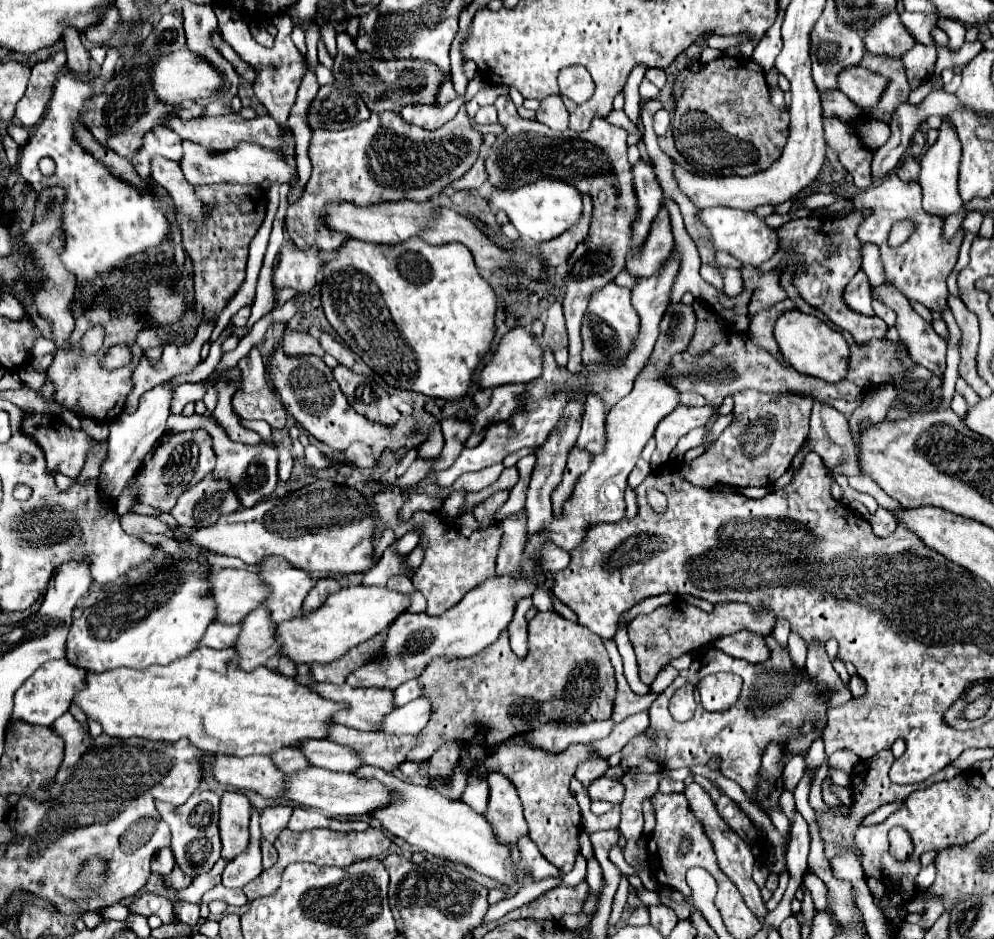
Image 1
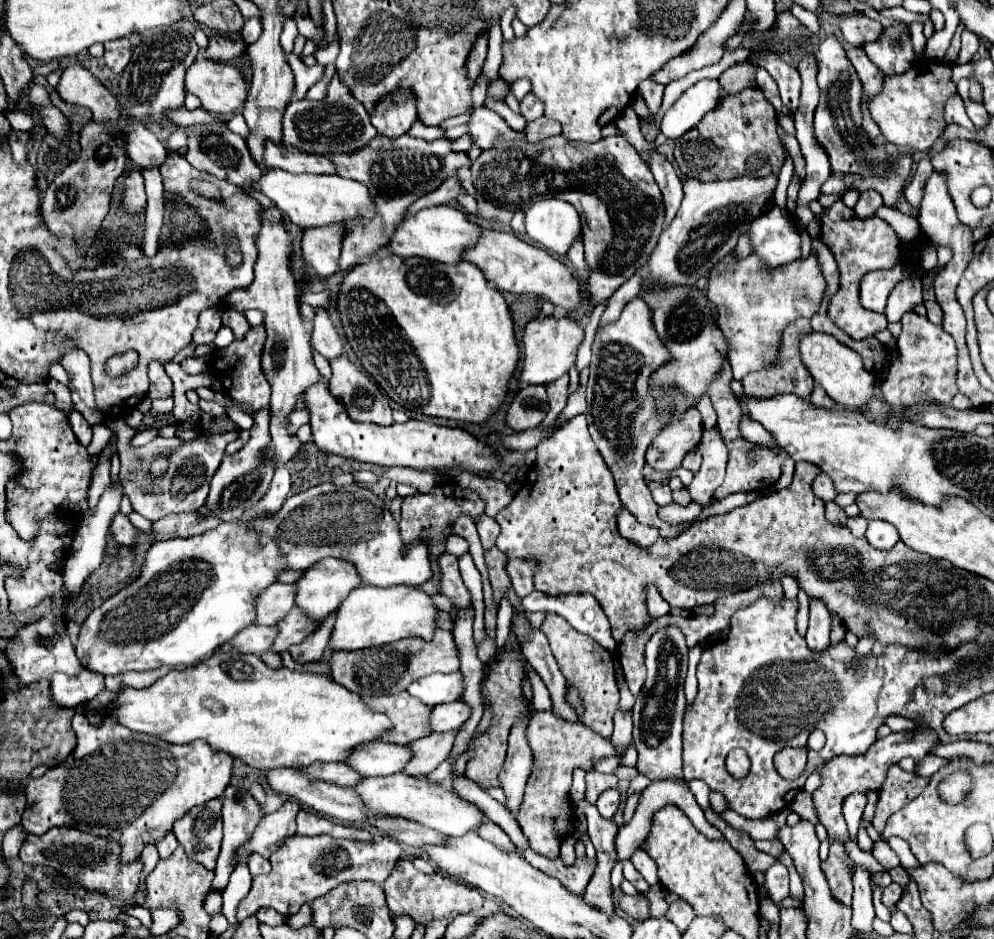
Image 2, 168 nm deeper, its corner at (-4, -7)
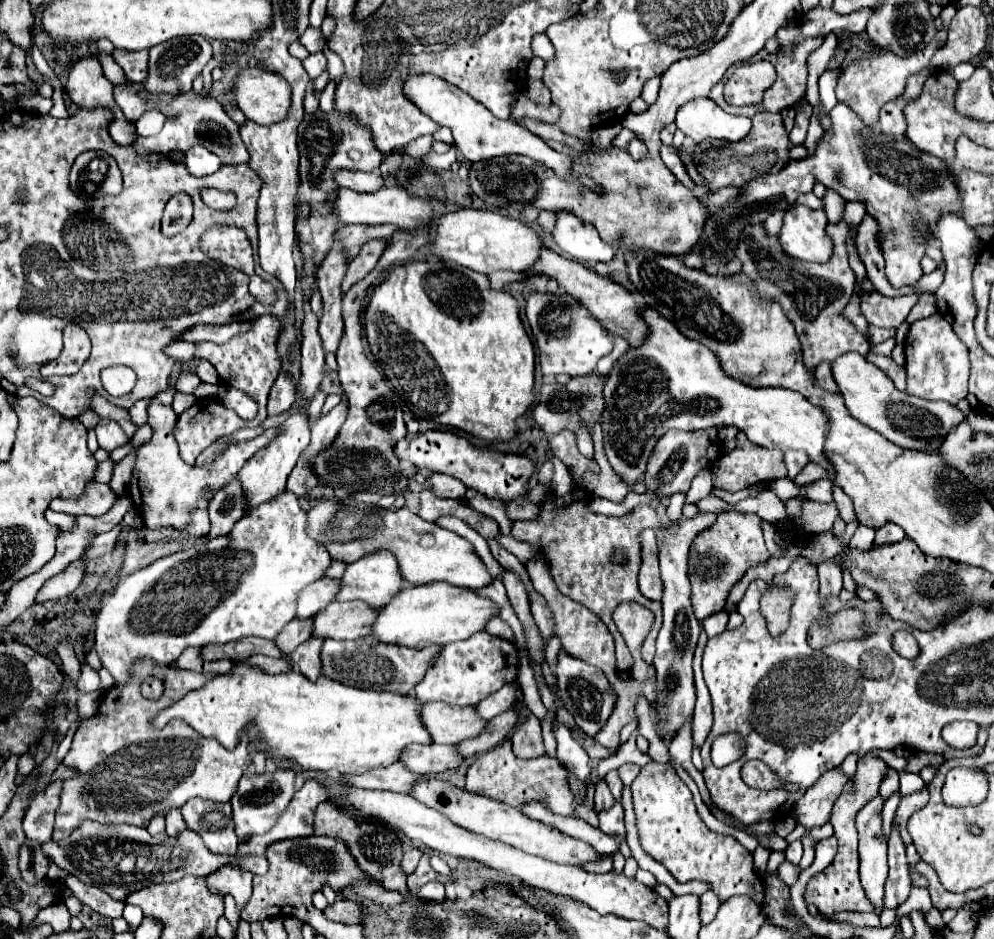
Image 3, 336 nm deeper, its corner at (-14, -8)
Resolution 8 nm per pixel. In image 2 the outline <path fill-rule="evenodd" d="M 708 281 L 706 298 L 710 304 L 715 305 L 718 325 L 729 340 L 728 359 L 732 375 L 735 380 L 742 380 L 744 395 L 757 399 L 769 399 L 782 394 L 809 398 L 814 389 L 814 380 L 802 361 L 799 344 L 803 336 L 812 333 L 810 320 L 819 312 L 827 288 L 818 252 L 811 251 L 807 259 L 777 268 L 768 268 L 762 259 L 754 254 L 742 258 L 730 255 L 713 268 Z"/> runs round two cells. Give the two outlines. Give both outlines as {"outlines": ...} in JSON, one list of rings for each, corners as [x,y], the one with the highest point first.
{"outlines":[[[[811,251],[807,259],[797,263],[785,264],[777,268],[768,268],[759,256],[751,254],[748,257],[737,258],[727,256],[718,263],[711,272],[709,284],[705,289],[706,298],[715,305],[718,314],[717,322],[723,334],[730,343],[728,359],[735,380],[742,380],[751,373],[765,370],[768,366],[776,365],[778,348],[782,343],[782,332],[786,325],[796,318],[812,319],[819,312],[827,282],[824,279],[818,252]]],[[[796,318],[794,321],[786,325],[786,329],[782,332],[782,343],[778,348],[778,360],[776,365],[768,366],[765,370],[751,373],[742,379],[744,395],[757,399],[769,399],[776,395],[792,394],[807,399],[810,397],[814,389],[814,380],[811,372],[806,369],[799,352],[799,344],[803,336],[812,333],[812,325],[808,318]]]]}

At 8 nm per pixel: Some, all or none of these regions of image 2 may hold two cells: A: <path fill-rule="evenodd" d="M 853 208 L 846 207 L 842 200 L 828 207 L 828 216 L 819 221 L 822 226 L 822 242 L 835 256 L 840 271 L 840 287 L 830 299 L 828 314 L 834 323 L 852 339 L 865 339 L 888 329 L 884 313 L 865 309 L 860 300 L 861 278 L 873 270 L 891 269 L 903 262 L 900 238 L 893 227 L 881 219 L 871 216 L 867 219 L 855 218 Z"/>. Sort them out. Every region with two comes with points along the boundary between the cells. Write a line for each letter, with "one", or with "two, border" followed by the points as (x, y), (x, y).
A: two, border (827, 217), (835, 221), (854, 218)

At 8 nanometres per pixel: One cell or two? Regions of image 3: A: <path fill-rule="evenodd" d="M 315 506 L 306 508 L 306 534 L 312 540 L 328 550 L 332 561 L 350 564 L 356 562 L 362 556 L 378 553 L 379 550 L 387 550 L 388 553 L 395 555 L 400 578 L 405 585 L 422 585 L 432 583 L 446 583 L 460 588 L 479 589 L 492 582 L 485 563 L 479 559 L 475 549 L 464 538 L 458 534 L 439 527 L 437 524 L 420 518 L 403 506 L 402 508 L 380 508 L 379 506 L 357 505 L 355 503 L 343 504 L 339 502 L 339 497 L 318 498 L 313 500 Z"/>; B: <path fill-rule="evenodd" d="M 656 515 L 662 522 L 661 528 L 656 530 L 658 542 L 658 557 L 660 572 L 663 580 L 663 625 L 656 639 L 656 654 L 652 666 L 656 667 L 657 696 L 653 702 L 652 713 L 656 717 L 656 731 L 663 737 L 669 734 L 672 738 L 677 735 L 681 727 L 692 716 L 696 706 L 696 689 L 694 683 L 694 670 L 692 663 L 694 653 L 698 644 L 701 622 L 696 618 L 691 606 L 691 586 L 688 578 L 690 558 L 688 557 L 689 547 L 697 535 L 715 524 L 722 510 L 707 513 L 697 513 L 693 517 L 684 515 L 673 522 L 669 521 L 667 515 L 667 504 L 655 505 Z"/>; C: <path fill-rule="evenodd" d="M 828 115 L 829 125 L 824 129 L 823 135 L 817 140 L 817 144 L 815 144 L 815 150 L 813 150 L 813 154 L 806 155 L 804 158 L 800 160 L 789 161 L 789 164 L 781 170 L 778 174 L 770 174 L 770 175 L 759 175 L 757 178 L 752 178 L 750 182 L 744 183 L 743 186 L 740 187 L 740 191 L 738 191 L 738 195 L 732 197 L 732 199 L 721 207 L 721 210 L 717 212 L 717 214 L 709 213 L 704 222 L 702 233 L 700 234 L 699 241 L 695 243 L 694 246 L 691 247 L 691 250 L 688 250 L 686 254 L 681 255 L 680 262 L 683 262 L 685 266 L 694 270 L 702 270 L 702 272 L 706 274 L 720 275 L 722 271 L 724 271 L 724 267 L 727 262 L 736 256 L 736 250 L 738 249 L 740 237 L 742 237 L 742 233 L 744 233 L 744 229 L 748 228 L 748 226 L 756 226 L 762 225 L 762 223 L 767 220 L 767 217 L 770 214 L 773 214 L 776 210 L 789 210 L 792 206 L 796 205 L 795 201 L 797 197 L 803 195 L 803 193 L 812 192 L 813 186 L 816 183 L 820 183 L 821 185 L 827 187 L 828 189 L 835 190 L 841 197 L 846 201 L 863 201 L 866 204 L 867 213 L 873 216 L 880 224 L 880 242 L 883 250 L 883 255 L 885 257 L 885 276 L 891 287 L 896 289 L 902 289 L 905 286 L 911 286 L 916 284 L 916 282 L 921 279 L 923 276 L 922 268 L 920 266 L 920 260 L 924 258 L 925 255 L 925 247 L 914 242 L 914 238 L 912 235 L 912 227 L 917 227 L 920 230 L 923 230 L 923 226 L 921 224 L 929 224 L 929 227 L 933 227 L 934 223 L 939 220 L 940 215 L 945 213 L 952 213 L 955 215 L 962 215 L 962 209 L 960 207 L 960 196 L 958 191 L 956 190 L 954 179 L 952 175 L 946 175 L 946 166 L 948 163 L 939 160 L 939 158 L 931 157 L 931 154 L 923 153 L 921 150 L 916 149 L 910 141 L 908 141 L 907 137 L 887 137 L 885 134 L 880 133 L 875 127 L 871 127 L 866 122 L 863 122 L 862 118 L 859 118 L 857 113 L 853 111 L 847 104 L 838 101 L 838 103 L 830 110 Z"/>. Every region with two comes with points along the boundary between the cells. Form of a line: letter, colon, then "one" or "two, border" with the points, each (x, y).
A: one
B: one
C: one

